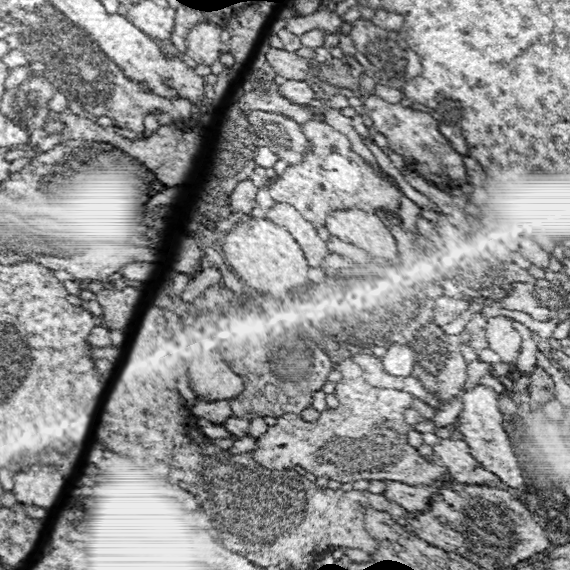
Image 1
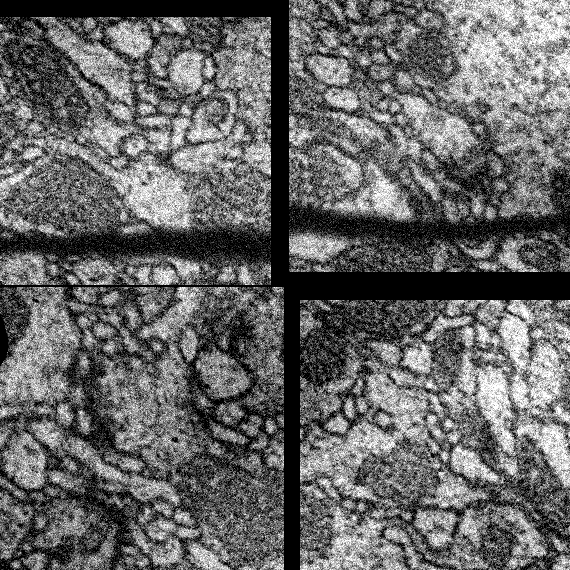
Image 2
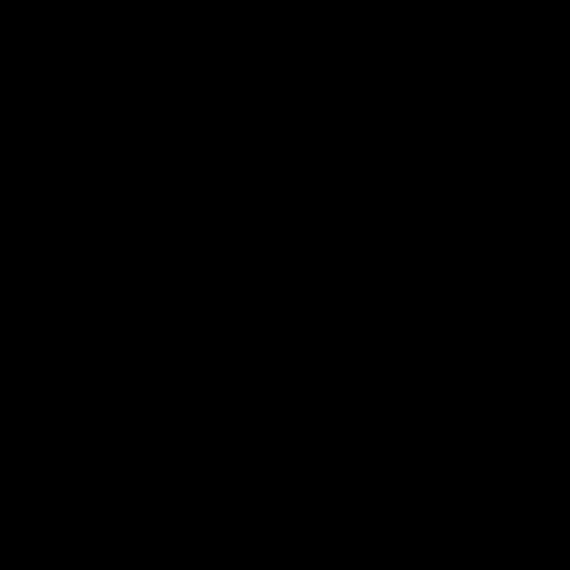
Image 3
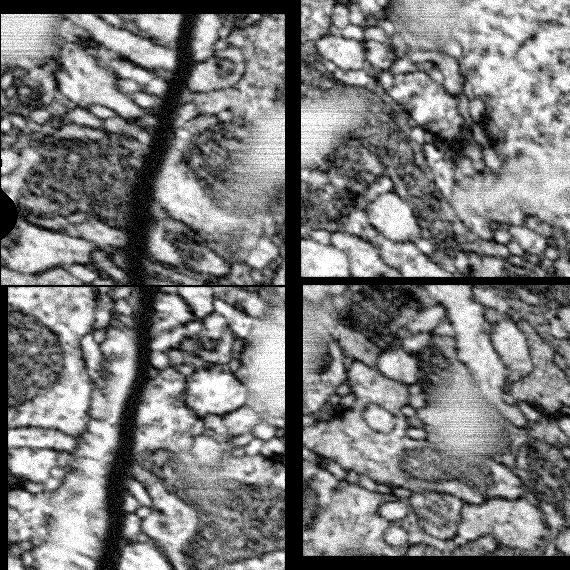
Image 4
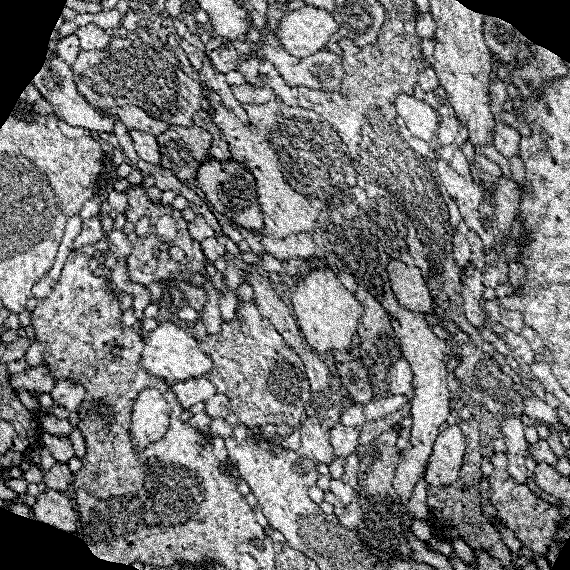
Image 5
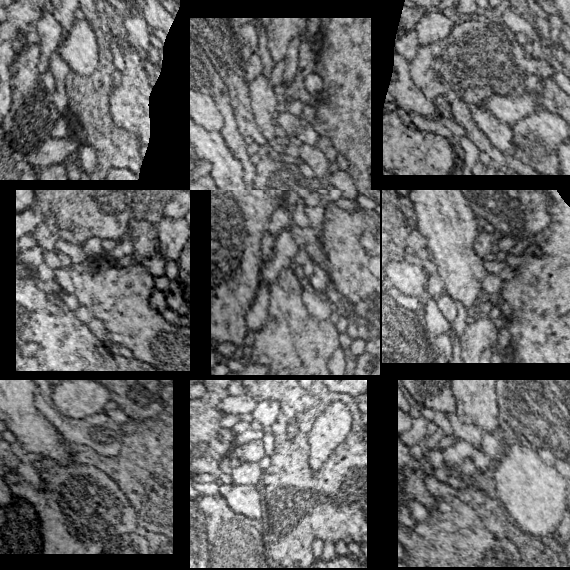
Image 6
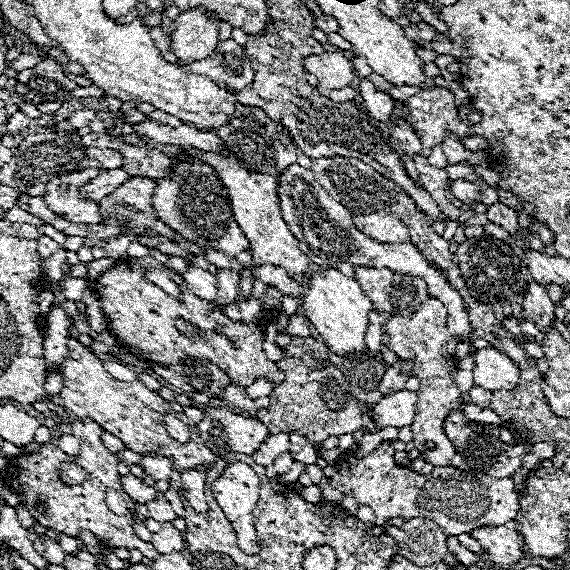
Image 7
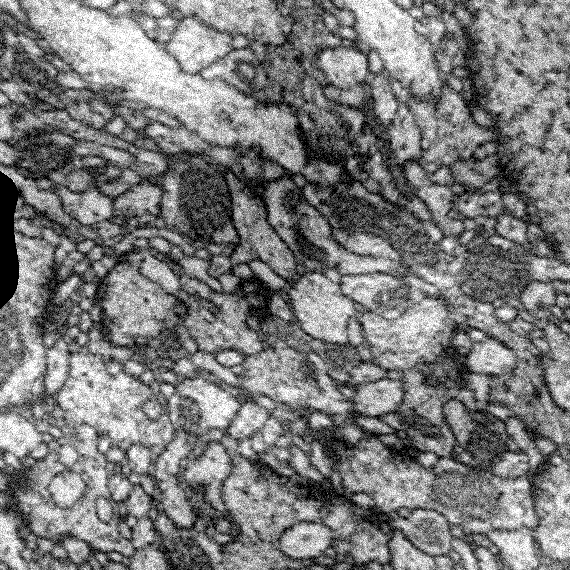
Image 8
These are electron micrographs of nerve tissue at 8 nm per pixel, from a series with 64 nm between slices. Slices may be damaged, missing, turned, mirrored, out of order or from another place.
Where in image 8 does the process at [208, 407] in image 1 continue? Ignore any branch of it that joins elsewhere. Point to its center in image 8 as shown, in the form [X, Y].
[252, 417]

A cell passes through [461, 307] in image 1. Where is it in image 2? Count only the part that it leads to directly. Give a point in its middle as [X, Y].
[454, 307]

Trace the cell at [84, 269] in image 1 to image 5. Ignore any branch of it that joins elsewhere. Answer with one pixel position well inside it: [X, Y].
[56, 84]

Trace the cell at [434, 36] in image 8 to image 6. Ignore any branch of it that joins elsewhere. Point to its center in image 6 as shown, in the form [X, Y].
[497, 268]

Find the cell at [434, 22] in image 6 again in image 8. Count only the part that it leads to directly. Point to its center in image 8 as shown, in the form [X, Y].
[5, 154]

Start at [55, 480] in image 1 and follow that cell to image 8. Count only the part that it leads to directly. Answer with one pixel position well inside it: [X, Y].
[13, 434]

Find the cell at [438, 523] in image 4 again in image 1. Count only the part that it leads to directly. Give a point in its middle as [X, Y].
[412, 497]

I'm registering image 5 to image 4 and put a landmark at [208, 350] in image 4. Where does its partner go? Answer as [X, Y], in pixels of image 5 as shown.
[186, 304]

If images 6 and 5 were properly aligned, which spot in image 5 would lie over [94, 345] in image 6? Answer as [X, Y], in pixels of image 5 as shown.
[254, 527]

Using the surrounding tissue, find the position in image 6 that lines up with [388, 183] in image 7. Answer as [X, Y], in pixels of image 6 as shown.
[219, 77]

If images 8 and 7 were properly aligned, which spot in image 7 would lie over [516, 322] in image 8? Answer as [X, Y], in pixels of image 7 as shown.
[515, 333]

